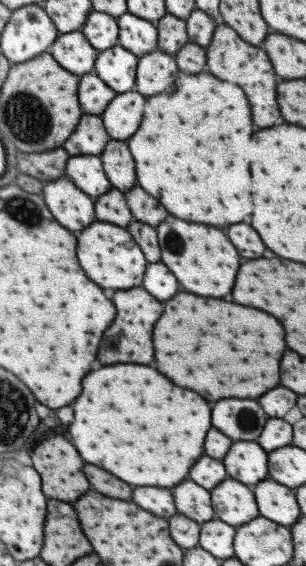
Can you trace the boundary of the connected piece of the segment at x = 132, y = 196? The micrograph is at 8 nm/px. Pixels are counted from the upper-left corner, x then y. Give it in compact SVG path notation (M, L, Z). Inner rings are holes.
M139 187L129 189L125 193L125 201L129 211L131 211L131 215L133 215L133 219L137 219L139 223L151 225L151 227L159 225L165 219L165 215L167 215L163 205L157 199L153 199L151 195L147 195Z

